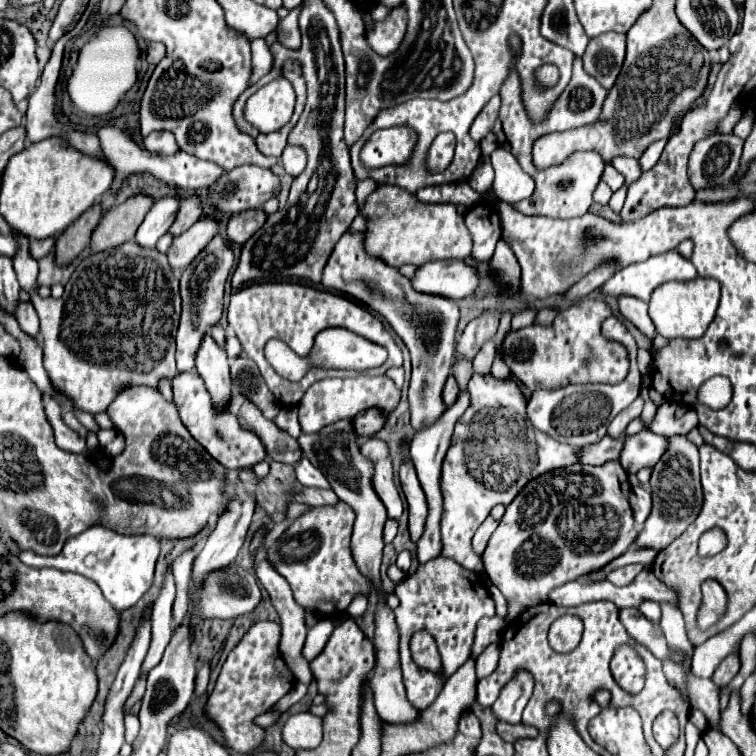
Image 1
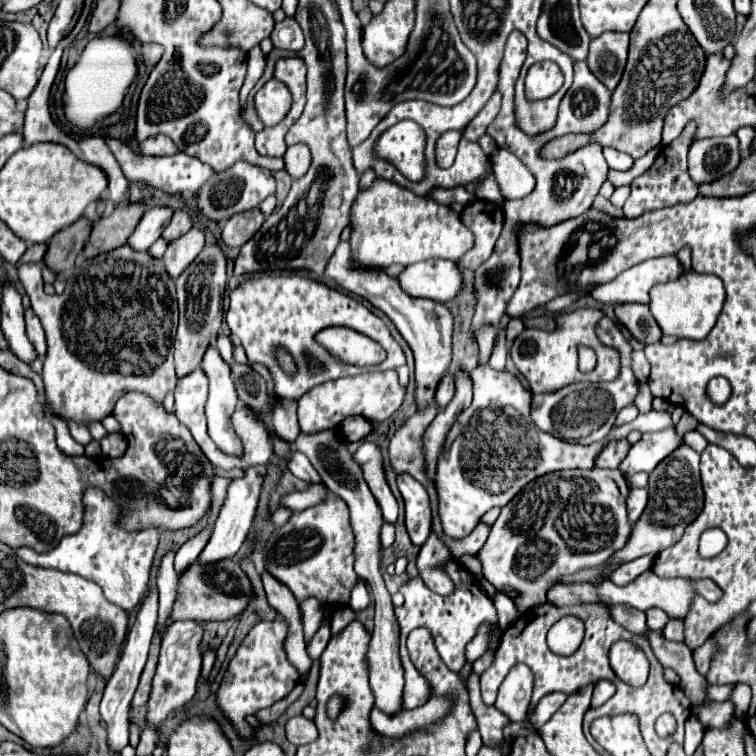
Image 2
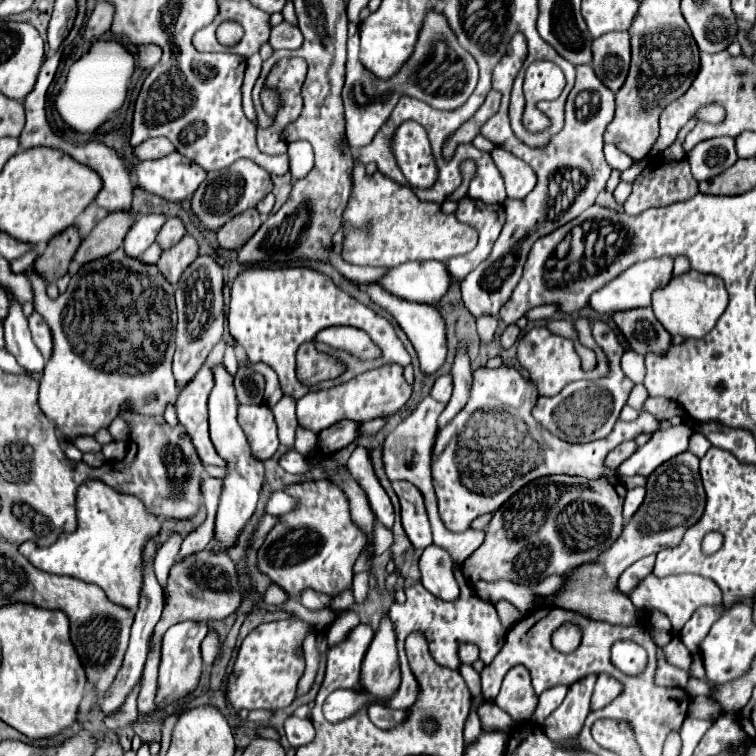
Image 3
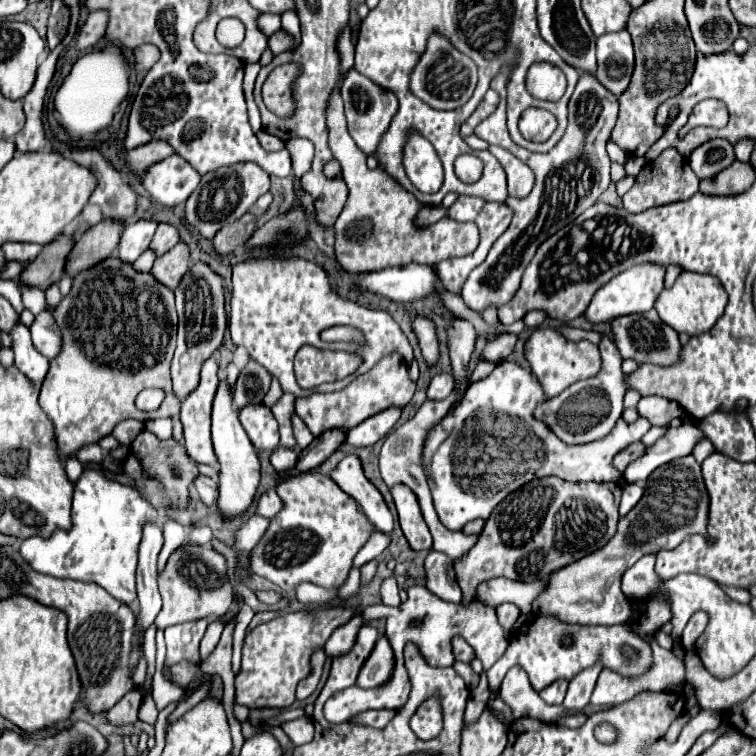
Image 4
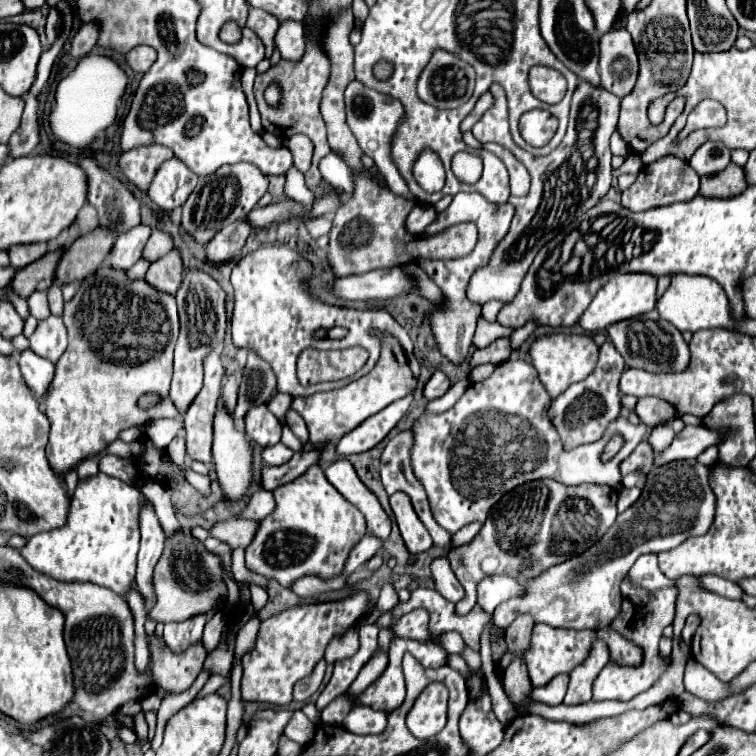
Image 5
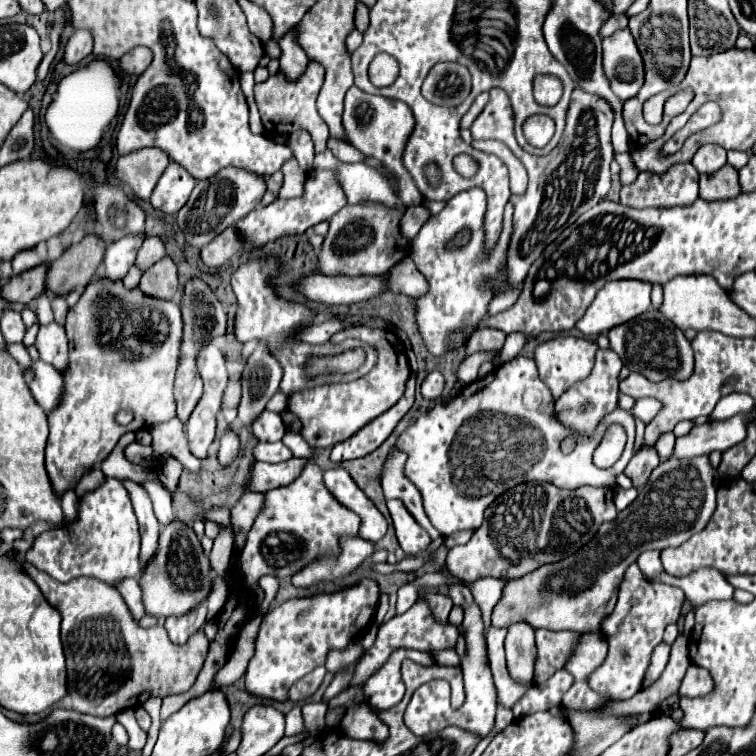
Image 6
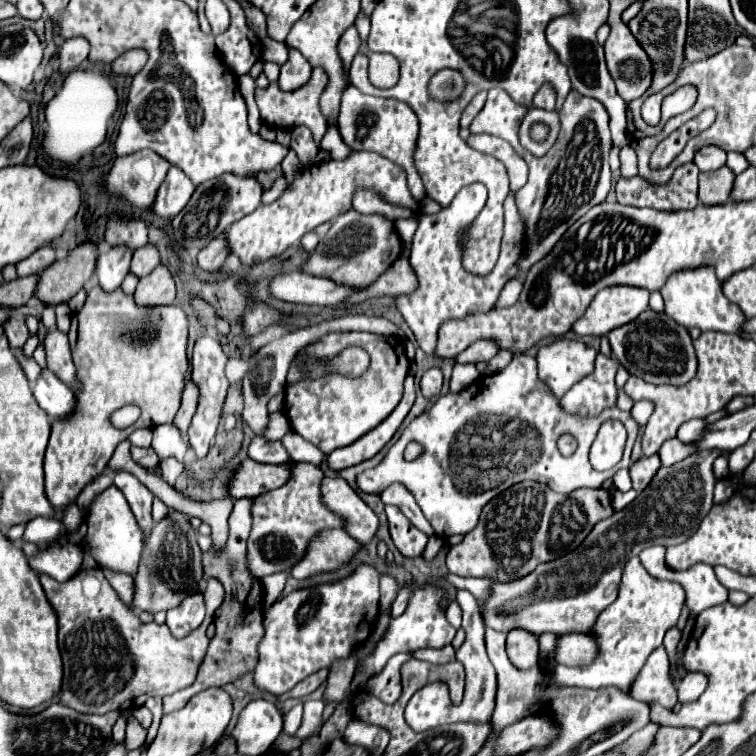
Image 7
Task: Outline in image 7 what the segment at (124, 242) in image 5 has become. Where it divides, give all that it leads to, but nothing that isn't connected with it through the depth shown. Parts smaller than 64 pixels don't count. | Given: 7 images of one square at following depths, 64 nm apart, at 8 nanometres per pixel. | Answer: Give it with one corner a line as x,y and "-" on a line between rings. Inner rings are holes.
110,248
98,256
96,264
96,276
104,290
116,290
124,276
130,272
130,260
134,252
128,252
128,248

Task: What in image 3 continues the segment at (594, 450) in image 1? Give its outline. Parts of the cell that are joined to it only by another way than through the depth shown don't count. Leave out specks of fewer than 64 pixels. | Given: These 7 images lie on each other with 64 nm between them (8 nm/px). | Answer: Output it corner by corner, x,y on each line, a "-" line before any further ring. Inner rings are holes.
630,440
630,442
624,442
624,444
618,444
612,452
608,452
608,456
606,456
606,464
608,464
608,468
612,468
612,470
616,470
632,452
636,450
636,444

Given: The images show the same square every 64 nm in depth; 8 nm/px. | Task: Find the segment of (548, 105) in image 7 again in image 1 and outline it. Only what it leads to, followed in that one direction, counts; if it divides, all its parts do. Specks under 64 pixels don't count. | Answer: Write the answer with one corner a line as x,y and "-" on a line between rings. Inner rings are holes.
542,66
538,70
538,78
542,80
542,84
550,86
550,84
554,84
558,80
558,70
554,66

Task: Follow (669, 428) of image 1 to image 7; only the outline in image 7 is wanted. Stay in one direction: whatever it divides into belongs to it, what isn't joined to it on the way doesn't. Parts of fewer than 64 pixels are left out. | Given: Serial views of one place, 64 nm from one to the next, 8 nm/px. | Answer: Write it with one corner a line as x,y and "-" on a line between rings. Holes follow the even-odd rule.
516,354
512,362
490,376
480,376
462,392
446,394
436,400
436,404
422,412
410,426
402,432
396,444
388,450
386,458
372,470
358,476
362,492
380,494
388,484
404,484
416,498
424,516
436,530
440,538
452,534
470,532
480,518
482,508
488,500
496,498
500,492
518,484
520,480
536,480
548,484
552,490
570,494
576,488
600,488
604,480
612,478
620,468
630,468
630,452
636,440
638,424
630,412
618,408
608,408
596,418
576,418
560,410
558,398
552,390
538,378
536,358
528,354
-
486,418
504,418
500,428
494,428
-
506,418
514,418
514,428
506,428
-
606,420
626,422
628,442
618,466
606,472
598,472
590,466
588,452
600,426
-
570,434
578,440
578,448
572,456
562,456
558,452
558,438
-
408,442
418,442
422,454
406,462
402,458

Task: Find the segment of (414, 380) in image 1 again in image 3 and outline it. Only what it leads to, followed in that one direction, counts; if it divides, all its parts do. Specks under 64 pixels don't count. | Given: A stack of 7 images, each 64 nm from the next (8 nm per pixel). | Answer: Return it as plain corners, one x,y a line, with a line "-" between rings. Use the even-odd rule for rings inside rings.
352,282
352,284
360,292
368,294
372,298
372,302
376,302
386,312
390,312
392,318
400,324
400,328
404,330
404,334
408,336
408,340
412,342
412,346
414,346
414,350
418,354
420,372
424,376
432,376
434,372
438,372
442,368
442,364
446,362
446,354
448,354
448,346
446,346
446,320
434,306
400,300
398,296
392,296
392,292
384,292
384,288
380,288
380,284
376,284
376,282

